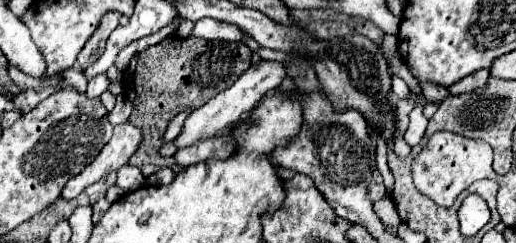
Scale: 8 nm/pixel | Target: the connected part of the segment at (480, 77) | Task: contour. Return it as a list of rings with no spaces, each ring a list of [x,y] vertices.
[[[477,70],[475,74],[463,78],[461,82],[455,82],[453,86],[449,86],[449,92],[451,92],[453,96],[457,96],[457,94],[467,94],[467,92],[471,92],[471,90],[477,90],[477,88],[485,86],[489,78],[491,78],[489,70]]]

